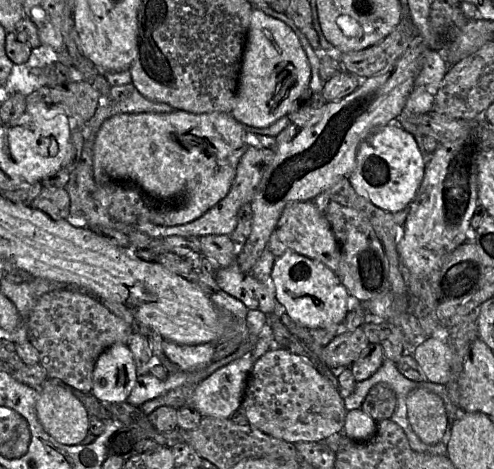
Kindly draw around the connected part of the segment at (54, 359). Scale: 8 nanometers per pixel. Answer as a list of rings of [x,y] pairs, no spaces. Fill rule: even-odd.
[[[62,287],[62,288],[53,290],[51,292],[45,293],[38,298],[38,300],[27,320],[27,333],[28,333],[27,341],[30,344],[32,344],[39,352],[39,356],[40,356],[39,363],[46,370],[49,378],[59,379],[62,382],[66,383],[67,385],[70,385],[82,392],[91,392],[92,381],[93,381],[93,370],[94,370],[95,363],[96,363],[98,357],[100,356],[100,354],[114,344],[128,345],[129,338],[133,332],[132,332],[131,325],[127,324],[123,319],[119,318],[118,316],[114,315],[113,313],[111,313],[102,304],[102,302],[99,299],[97,299],[96,297],[92,296],[89,293],[81,292],[75,288]]]

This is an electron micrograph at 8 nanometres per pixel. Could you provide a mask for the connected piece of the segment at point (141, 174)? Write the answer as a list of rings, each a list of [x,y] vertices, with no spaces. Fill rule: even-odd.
[[[183,110],[119,113],[106,119],[96,134],[93,145],[94,179],[96,183],[114,181],[137,186],[154,205],[155,209],[150,210],[150,222],[177,226],[197,219],[226,196],[246,147],[246,128],[230,114]]]

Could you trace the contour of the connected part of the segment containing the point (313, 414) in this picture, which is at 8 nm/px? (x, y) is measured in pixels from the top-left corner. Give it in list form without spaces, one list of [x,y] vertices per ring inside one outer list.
[[[273,347],[254,363],[242,406],[249,424],[287,442],[323,441],[343,430],[346,408],[339,391],[305,358]]]

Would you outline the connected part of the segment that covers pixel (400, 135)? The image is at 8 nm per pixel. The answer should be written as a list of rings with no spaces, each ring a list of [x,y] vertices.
[[[398,124],[376,130],[359,146],[356,165],[348,177],[356,193],[373,205],[396,213],[409,207],[425,175],[425,156],[414,135]]]

